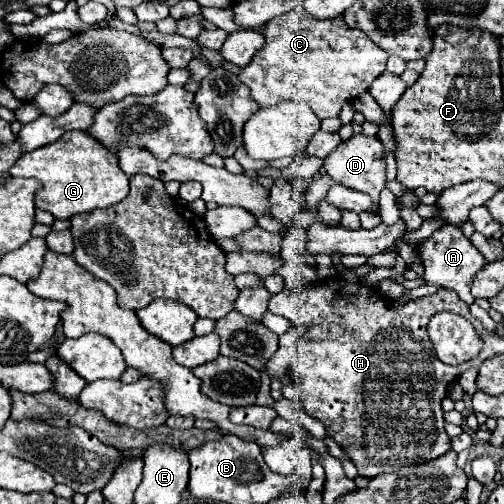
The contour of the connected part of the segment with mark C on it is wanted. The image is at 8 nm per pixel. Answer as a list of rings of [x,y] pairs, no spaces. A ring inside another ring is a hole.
[[[294,9],[286,15],[280,15],[280,19],[272,19],[272,23],[266,25],[264,37],[266,37],[264,47],[238,73],[238,79],[252,91],[252,97],[258,101],[260,107],[268,107],[284,99],[296,99],[308,103],[312,111],[318,115],[318,119],[338,117],[346,101],[356,99],[370,87],[376,75],[386,71],[386,59],[388,59],[386,51],[382,51],[376,43],[372,43],[368,35],[364,35],[362,31],[350,29],[342,17],[320,21],[312,19],[312,15],[308,15],[304,9]]]

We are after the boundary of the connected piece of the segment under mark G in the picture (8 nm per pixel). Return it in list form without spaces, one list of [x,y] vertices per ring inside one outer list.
[[[68,131],[64,133],[58,141],[44,145],[36,151],[24,153],[12,167],[10,167],[10,175],[12,177],[32,177],[36,181],[40,181],[40,189],[36,191],[34,203],[38,209],[52,213],[56,219],[70,219],[76,213],[84,213],[84,211],[92,211],[92,209],[102,209],[102,207],[110,207],[118,201],[122,201],[128,195],[128,177],[120,171],[118,167],[118,157],[114,153],[110,153],[104,145],[96,143],[90,135],[82,133],[82,131]]]

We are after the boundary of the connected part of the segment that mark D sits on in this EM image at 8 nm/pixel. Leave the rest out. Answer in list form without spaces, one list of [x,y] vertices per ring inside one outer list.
[[[352,135],[348,141],[342,141],[326,159],[324,159],[326,173],[340,185],[350,187],[354,191],[362,191],[372,197],[374,203],[378,203],[380,192],[386,186],[386,165],[382,161],[382,143],[378,137],[366,137],[366,135]]]

